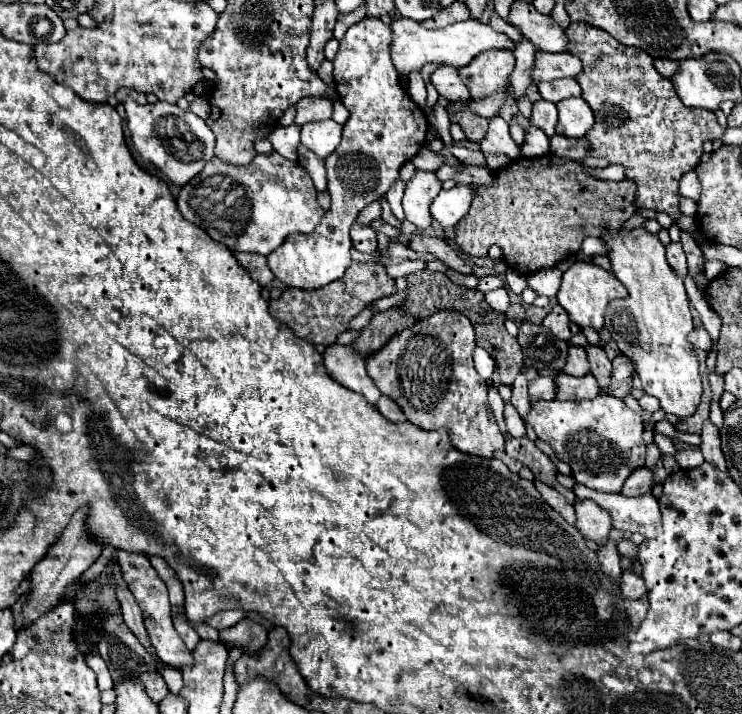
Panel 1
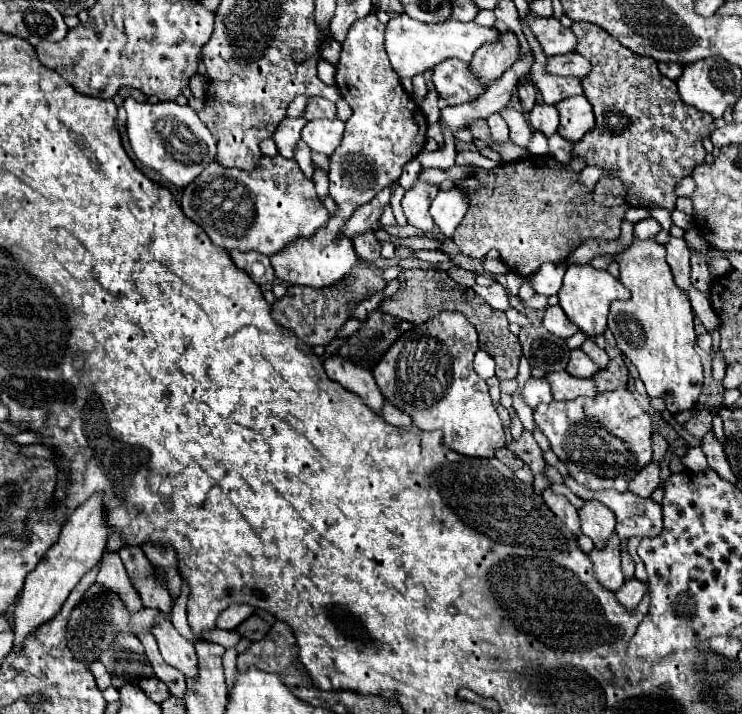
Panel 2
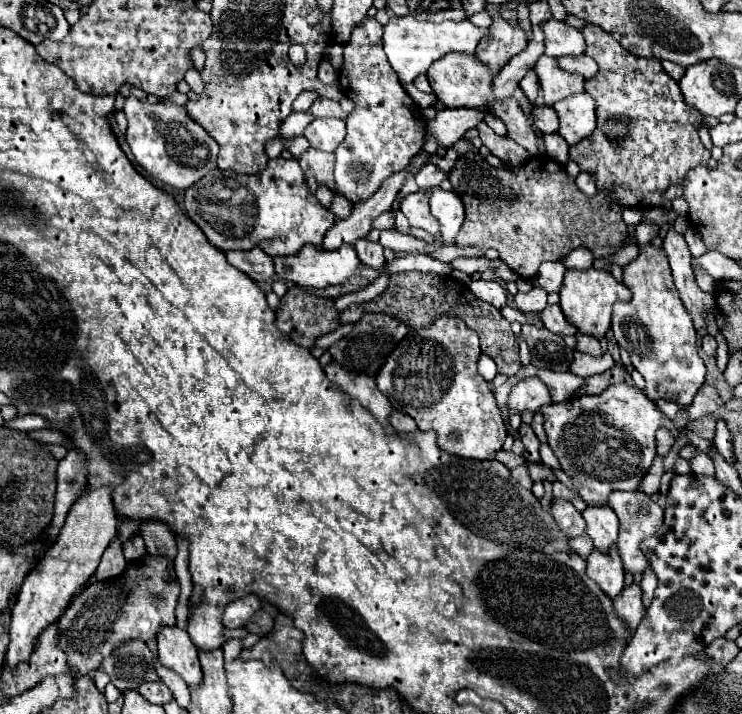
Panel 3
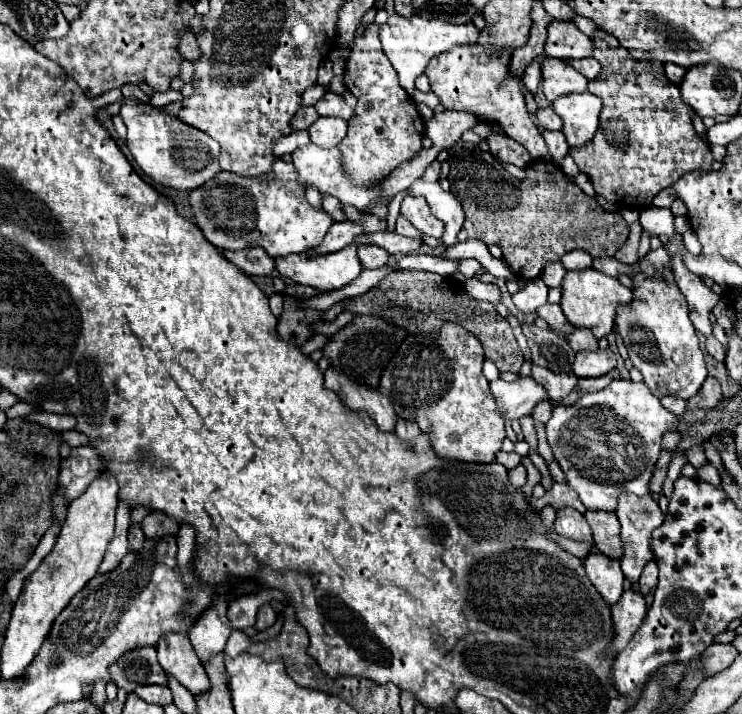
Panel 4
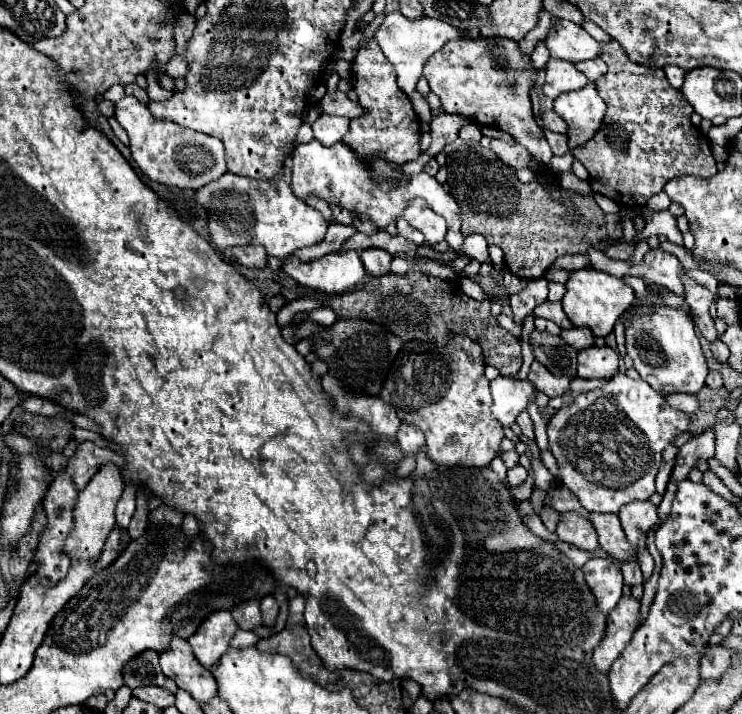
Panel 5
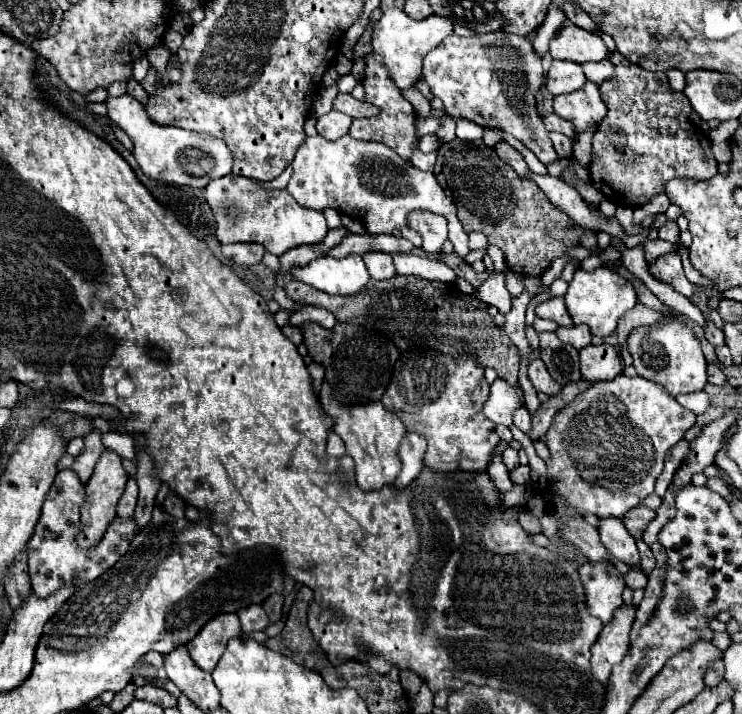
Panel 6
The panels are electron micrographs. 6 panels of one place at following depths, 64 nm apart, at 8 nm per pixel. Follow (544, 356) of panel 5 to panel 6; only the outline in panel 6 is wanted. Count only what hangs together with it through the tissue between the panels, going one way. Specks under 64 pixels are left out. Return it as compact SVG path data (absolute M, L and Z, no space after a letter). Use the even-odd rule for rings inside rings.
M542 332L538 336L540 358L546 364L550 376L560 384L582 380L578 350L570 348L570 344L562 344L554 332Z

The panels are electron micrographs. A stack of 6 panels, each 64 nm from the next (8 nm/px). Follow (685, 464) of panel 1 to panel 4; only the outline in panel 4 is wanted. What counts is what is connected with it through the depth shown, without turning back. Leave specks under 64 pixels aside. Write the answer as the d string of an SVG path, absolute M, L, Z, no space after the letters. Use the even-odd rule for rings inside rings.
M704 464L702 468L698 468L698 478L704 482L712 482L716 486L720 486L720 478L718 478L718 470L712 464Z

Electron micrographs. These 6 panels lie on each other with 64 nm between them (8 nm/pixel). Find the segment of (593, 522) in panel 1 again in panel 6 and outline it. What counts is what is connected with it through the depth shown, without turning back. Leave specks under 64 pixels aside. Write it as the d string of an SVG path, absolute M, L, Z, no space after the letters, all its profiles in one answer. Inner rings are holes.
M602 518L598 524L598 532L600 532L600 540L606 546L606 550L620 562L628 564L630 568L638 568L640 564L640 556L638 556L638 548L634 538L628 534L628 530L624 528L620 518Z

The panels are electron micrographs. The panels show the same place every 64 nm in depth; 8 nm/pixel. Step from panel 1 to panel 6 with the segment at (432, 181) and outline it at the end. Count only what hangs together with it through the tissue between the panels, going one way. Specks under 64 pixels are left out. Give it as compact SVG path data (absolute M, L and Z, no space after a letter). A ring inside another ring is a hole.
M414 210L408 216L408 226L414 228L416 232L422 234L424 244L422 248L426 252L440 252L442 242L448 238L448 228L446 228L446 218L426 212L426 210Z

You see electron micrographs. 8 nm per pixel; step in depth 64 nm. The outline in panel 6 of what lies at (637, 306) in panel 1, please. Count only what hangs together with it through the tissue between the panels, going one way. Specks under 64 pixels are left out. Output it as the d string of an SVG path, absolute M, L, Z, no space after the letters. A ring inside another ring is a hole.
M662 316L652 326L634 328L628 334L628 352L634 358L636 372L654 384L660 384L672 396L698 392L706 386L706 360L700 342L690 326L680 322L676 316Z

